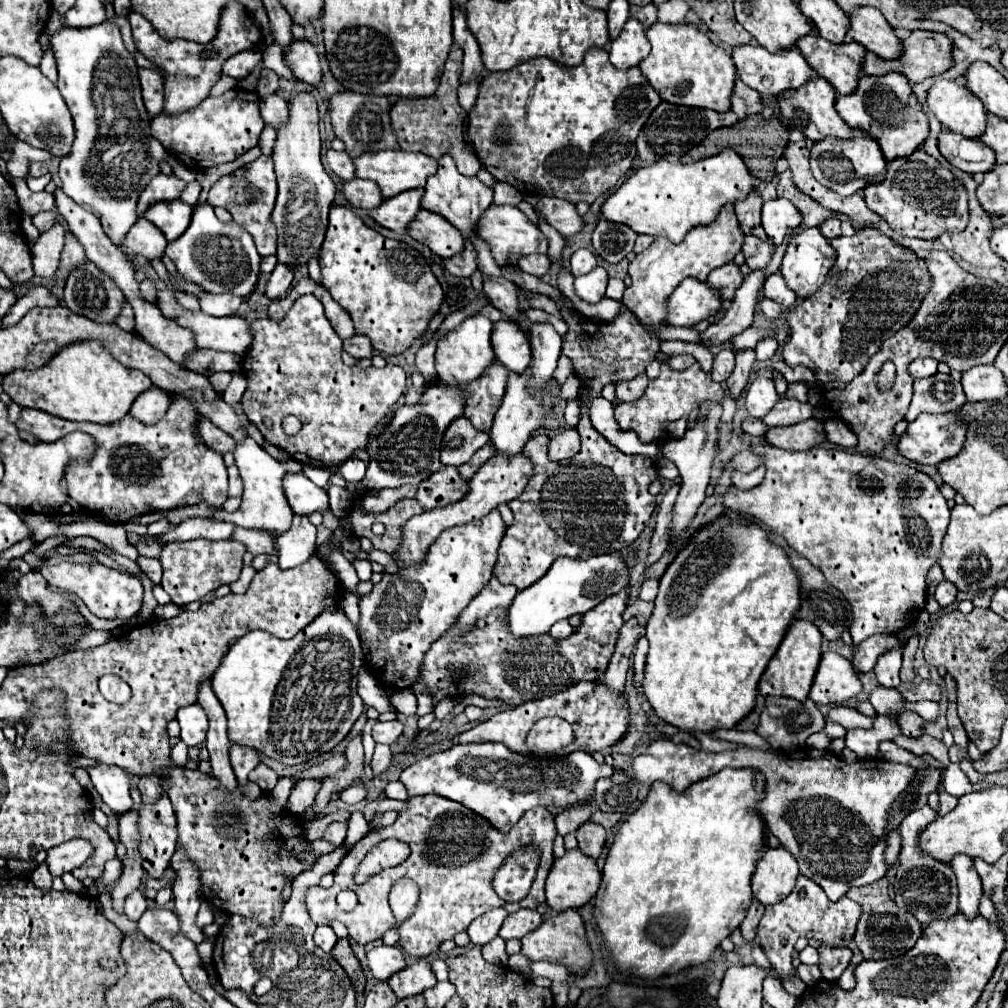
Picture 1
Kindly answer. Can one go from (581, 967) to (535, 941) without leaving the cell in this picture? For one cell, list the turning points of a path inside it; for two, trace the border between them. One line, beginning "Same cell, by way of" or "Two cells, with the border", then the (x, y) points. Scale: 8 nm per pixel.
Same cell, by way of (561, 946)

